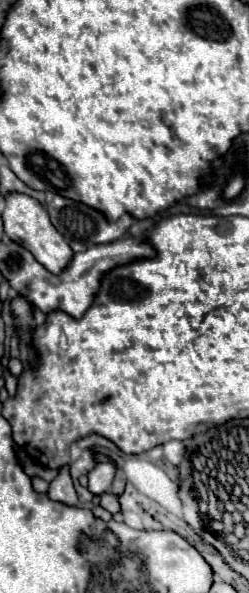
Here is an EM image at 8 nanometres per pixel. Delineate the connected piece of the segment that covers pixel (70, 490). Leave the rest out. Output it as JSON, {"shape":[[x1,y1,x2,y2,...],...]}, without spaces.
{"shape":[[69,466,59,470,57,478,49,483,47,494,55,502,63,502,70,506,77,505,77,494,69,473]]}

